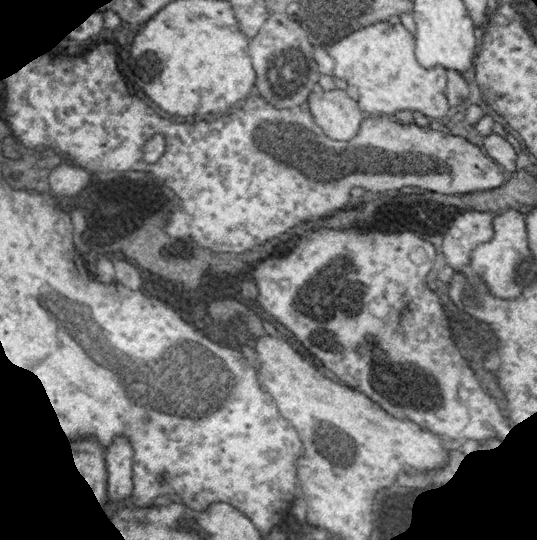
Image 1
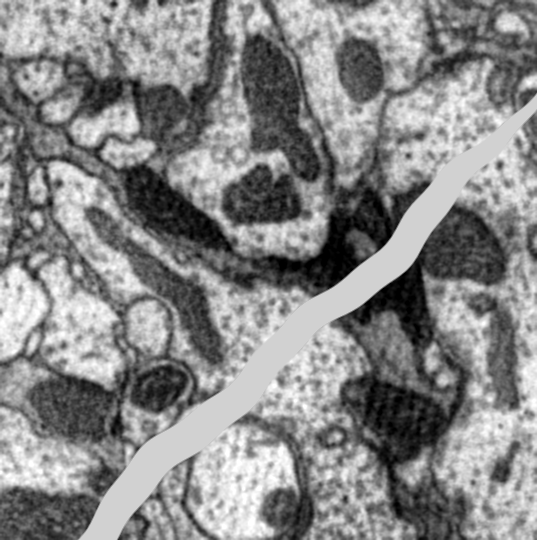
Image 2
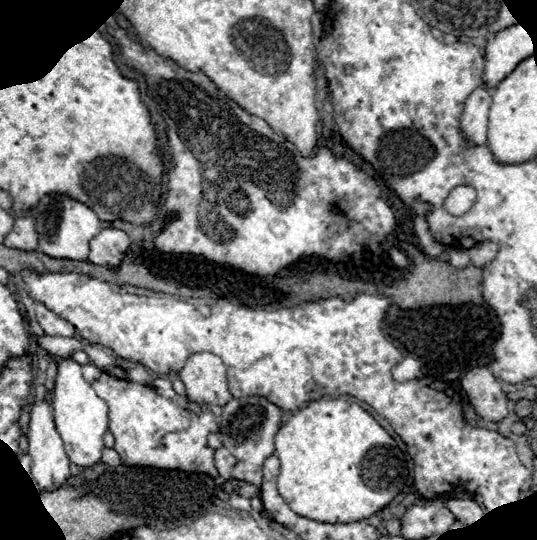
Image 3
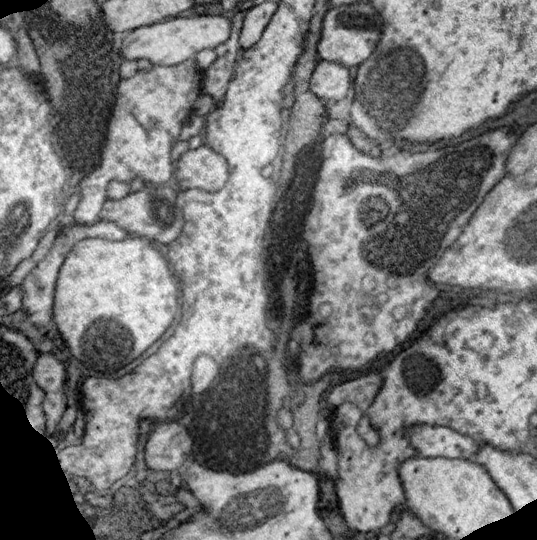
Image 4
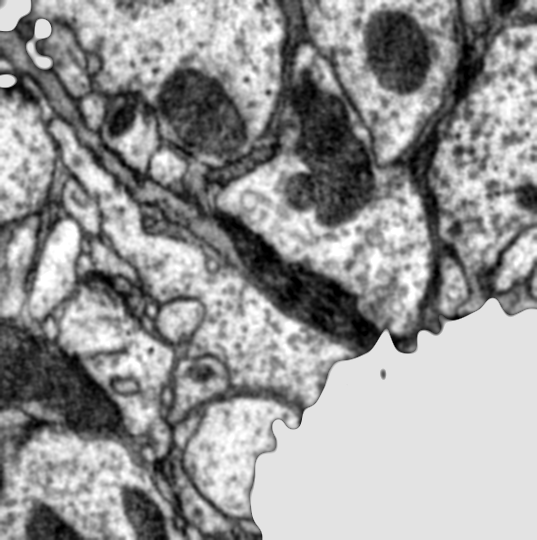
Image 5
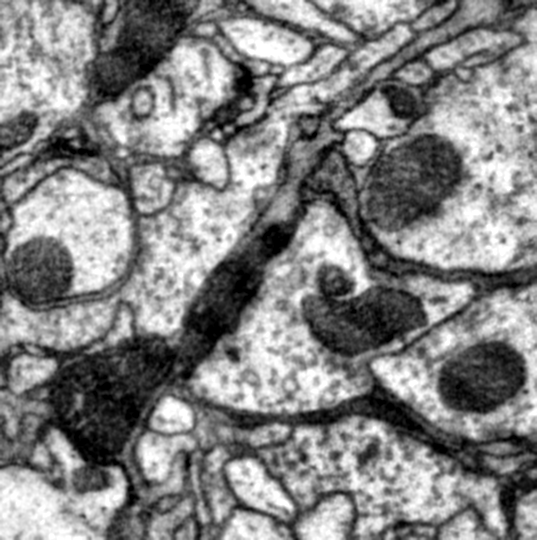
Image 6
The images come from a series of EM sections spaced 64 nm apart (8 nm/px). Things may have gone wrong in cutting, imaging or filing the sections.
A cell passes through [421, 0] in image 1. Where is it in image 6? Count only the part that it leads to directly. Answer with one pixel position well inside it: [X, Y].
[259, 38]

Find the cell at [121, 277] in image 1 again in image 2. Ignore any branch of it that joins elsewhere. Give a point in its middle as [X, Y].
[432, 359]

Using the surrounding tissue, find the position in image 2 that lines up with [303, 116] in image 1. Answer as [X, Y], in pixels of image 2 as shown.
[172, 349]

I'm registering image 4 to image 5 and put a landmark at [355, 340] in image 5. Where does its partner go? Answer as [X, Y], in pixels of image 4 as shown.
[270, 333]

